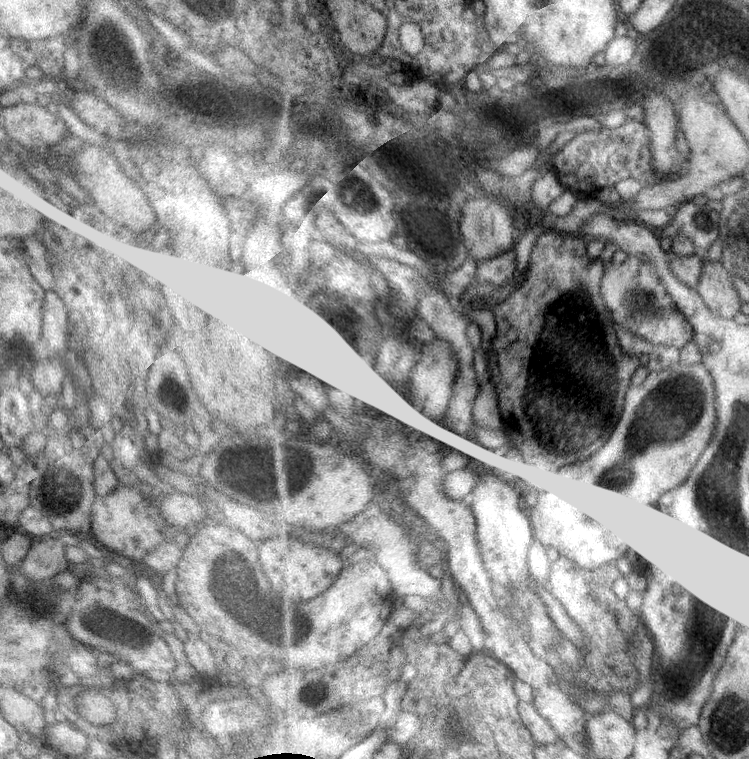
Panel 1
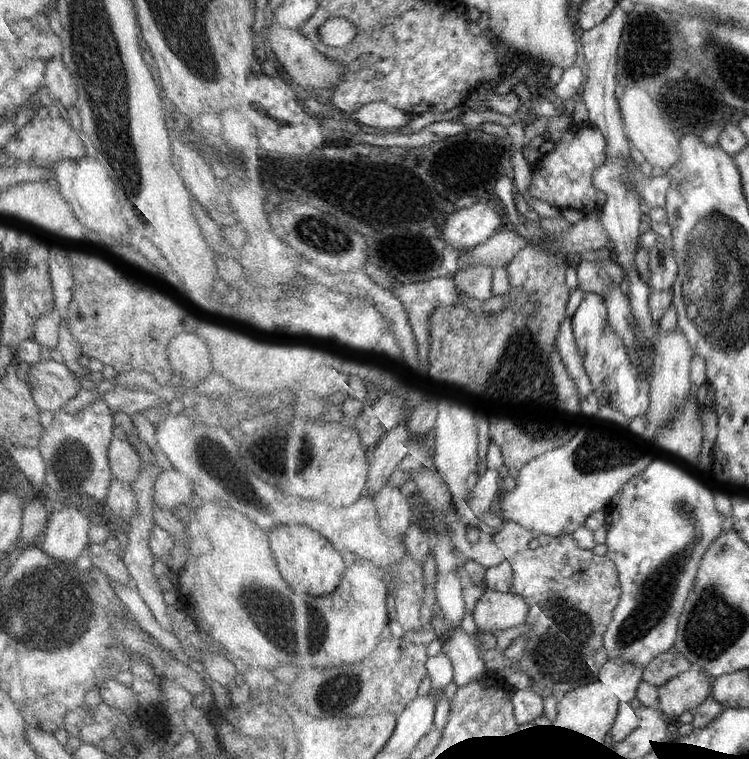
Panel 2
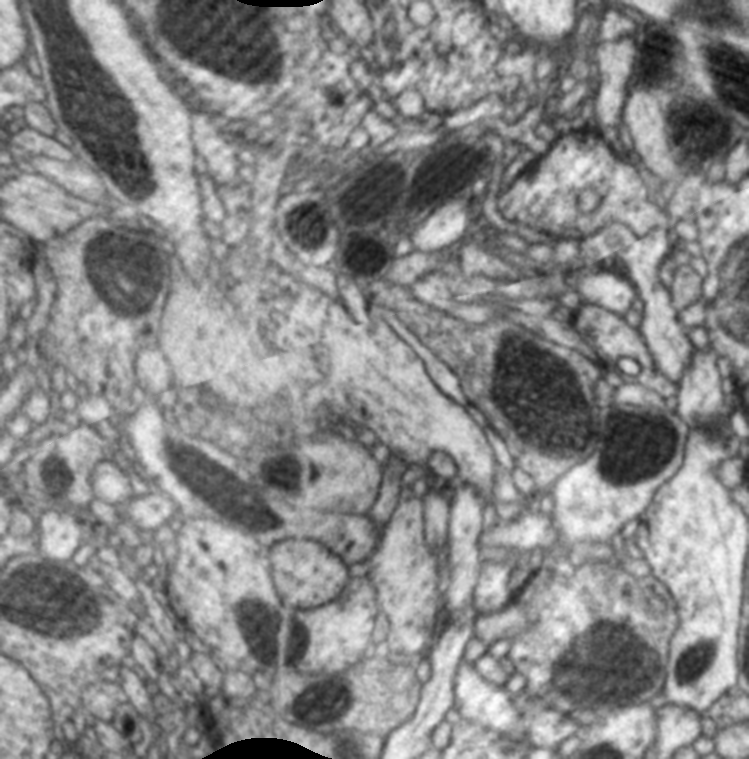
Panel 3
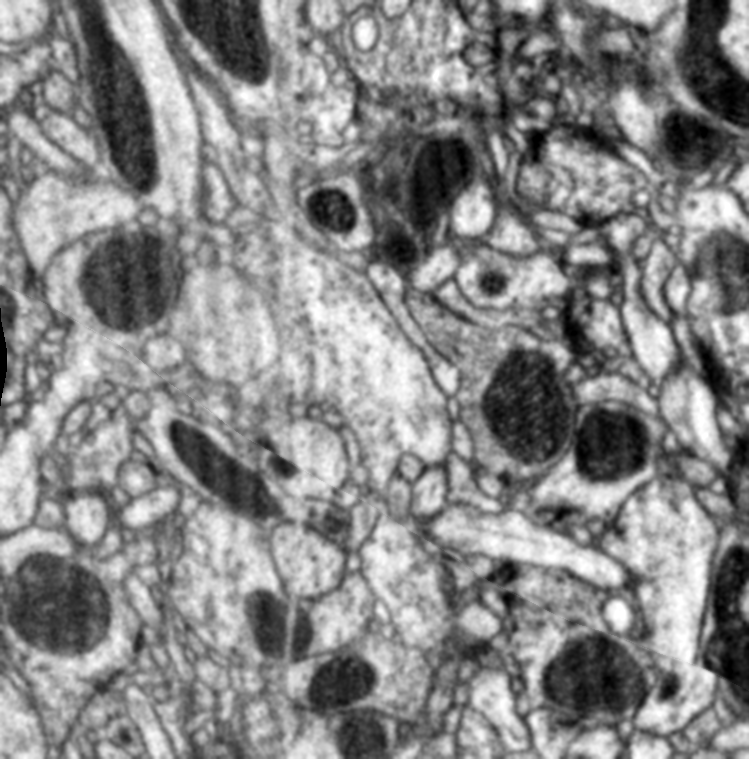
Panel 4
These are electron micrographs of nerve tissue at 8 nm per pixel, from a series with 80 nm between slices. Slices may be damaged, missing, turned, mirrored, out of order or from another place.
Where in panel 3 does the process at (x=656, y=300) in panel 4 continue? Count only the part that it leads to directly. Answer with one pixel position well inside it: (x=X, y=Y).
(x=689, y=288)

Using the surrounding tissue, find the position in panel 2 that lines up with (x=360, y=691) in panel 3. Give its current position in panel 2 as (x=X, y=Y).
(x=379, y=670)

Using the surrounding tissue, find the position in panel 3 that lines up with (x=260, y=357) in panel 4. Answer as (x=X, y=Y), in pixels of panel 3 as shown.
(x=265, y=372)

